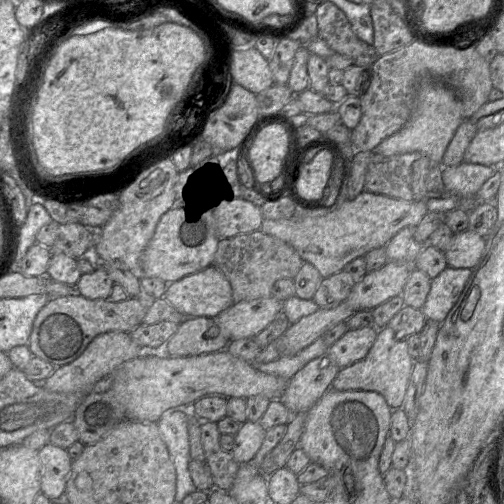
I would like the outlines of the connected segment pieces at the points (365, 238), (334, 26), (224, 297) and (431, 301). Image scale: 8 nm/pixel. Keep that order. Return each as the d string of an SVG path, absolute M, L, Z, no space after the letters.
M363 191L320 216L298 217L296 208L290 219L264 219L260 230L289 244L304 262L314 265L326 278L344 270L348 263L371 250L385 247L403 228L416 227L428 212L426 201L405 201Z
M330 1L320 3L315 12L318 37L334 52L351 58L354 65L371 67L377 52L373 45L360 40L345 13Z
M214 264L169 283L164 297L187 317L216 317L233 304L231 284Z
M447 267L432 279L431 289L422 312L427 320L444 322L456 304L473 269Z

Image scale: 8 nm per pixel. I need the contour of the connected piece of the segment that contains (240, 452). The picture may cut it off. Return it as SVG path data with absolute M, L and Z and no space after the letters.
M245 421L235 435L232 451L234 459L241 465L252 462L266 435L266 429L259 421Z

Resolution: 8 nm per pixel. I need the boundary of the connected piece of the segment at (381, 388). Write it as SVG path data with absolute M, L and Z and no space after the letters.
M388 326L379 329L378 336L366 357L342 368L331 384L338 391L365 390L382 394L392 410L403 404L407 386L412 374L414 359L408 351L406 340L398 339Z

